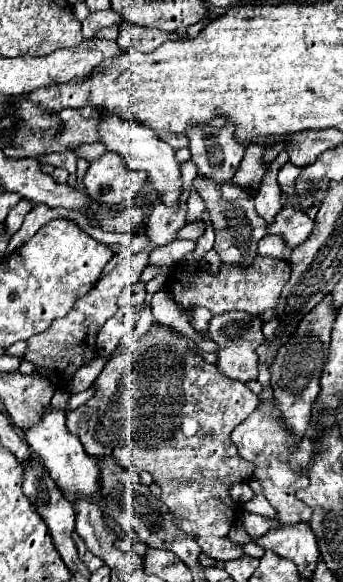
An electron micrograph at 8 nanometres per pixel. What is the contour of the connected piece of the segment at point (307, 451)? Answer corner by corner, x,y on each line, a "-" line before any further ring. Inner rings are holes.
263,389
261,399
263,399
263,405
253,415
249,415
241,425
237,425
233,429
231,441
235,443
239,455
255,465
255,477
261,481
263,493
269,499
269,503
275,507
277,519
283,525
309,523
313,513
311,513
311,509
307,509
307,505
303,505
295,497
295,493
309,485
309,477
307,477
305,469
311,463
313,445
311,445
309,437
303,437
301,441
297,441
295,435
289,433
283,427
283,423
279,423
277,417
273,417
275,407
273,407
273,391
271,389
-
293,445
297,445
297,449
287,449

